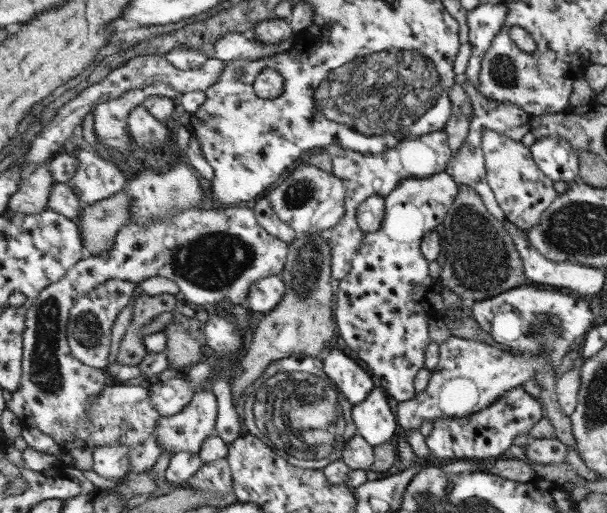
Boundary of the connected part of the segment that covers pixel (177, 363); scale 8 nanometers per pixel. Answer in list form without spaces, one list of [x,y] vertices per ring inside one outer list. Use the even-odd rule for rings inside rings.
[[[182,324],[170,325],[165,333],[169,338],[167,352],[170,364],[168,366],[183,370],[188,364],[193,363],[194,366],[201,362],[202,342],[196,340],[196,336],[192,336]]]

